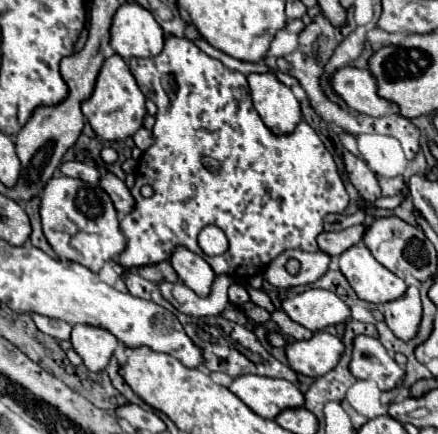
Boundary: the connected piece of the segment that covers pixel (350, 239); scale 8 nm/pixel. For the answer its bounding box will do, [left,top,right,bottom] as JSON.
[317,225,365,257]

